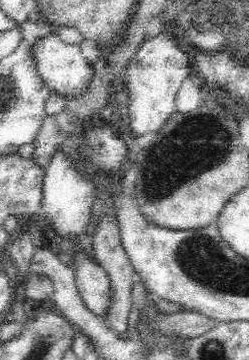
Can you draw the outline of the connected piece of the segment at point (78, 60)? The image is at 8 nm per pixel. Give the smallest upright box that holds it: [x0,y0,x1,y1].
[31,30,95,98]

